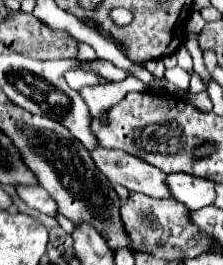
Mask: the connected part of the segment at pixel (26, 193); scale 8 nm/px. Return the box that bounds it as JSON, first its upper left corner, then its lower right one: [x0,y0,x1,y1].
[17,187,57,217]

